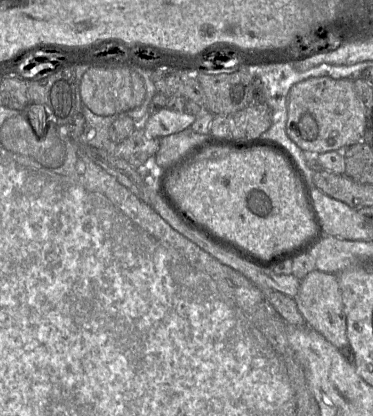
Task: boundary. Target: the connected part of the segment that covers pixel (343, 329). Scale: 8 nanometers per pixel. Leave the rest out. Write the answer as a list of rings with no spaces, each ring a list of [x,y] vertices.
[[[314,270],[300,282],[298,294],[294,298],[305,324],[321,334],[336,348],[349,346],[343,297],[335,274]]]

